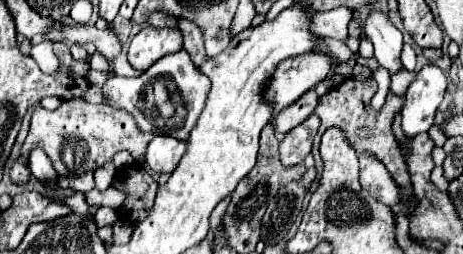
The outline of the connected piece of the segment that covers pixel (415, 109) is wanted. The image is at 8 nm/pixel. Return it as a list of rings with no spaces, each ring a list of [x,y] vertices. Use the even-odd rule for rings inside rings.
[[[429,63],[417,73],[415,81],[407,87],[405,107],[401,109],[401,129],[407,139],[431,129],[445,87],[445,73],[437,65]]]

